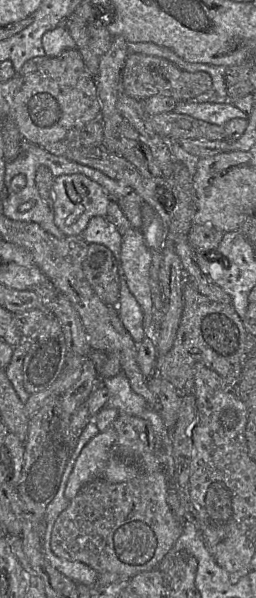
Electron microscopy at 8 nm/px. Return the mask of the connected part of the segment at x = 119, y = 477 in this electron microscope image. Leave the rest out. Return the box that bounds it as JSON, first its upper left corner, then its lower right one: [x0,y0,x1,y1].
[65,425,160,500]

